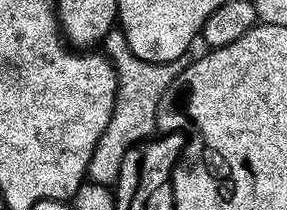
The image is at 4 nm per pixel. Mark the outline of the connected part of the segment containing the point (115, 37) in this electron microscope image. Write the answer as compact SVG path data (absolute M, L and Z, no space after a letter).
M113 28L106 35L102 50L116 70L116 99L114 100L114 112L110 116L110 124L106 124L106 132L102 132L94 148L94 156L90 156L86 178L87 181L112 188L115 187L120 175L122 160L126 152L130 152L132 146L137 146L157 133L158 104L166 88L170 88L173 80L188 67L189 59L187 57L175 58L173 62L142 60L134 56L124 31L119 28Z

